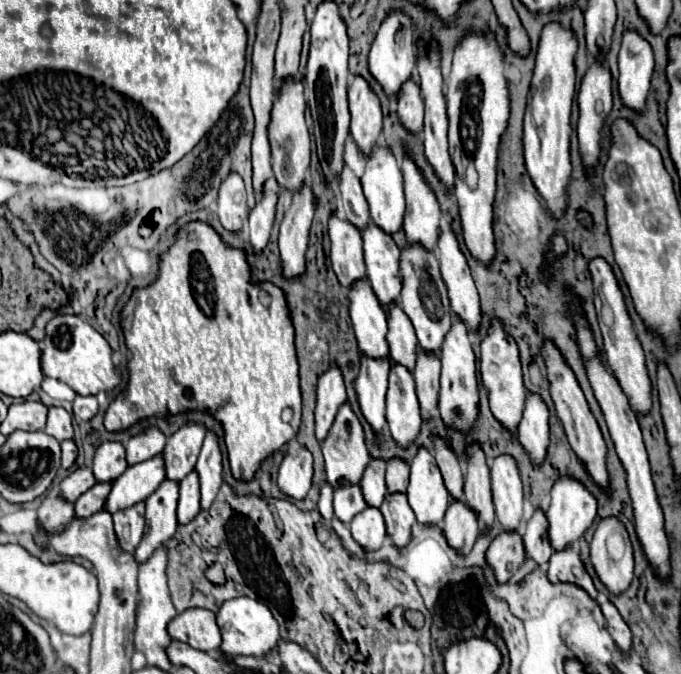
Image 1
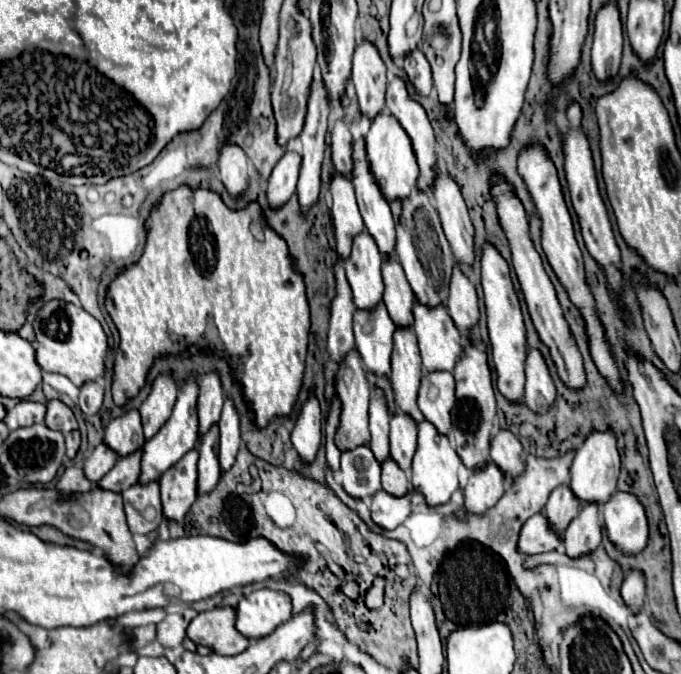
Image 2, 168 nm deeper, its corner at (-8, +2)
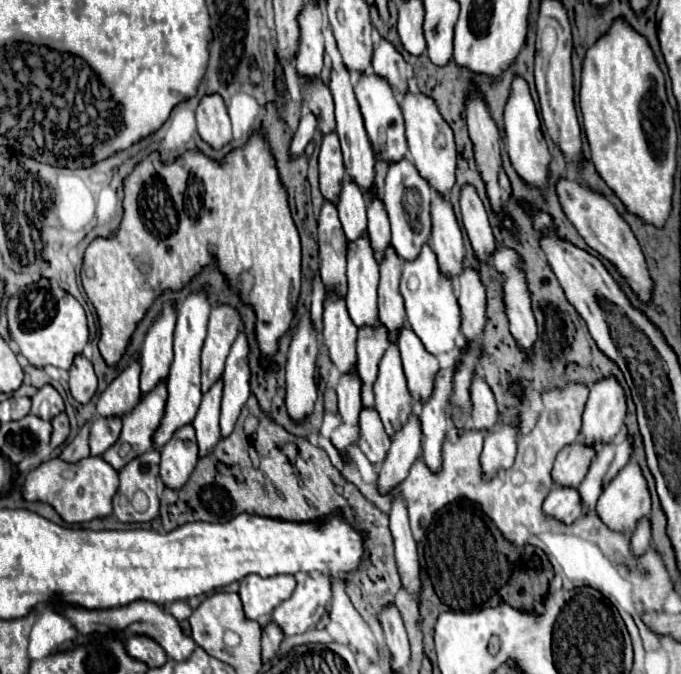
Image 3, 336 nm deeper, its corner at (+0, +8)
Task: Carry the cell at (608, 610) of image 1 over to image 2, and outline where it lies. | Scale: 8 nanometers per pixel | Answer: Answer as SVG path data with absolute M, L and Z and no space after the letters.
M630 572L620 588L620 596L624 600L624 604L632 610L632 612L640 612L644 608L644 578L640 572Z

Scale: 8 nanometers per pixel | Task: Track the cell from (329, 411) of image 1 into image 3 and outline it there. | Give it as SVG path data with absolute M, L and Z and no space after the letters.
M324 200L318 216L320 276L326 290L336 290L340 296L346 294L346 242L334 202Z

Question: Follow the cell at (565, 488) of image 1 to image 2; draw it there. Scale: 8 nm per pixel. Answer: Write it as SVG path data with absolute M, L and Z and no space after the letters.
M594 432L586 438L586 442L576 450L576 456L572 460L570 468L570 490L572 494L582 502L594 502L594 504L606 504L610 496L616 492L616 480L620 472L620 456L616 450L616 438L614 432Z

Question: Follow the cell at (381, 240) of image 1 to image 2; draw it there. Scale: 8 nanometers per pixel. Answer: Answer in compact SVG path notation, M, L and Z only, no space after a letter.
M364 140L354 142L354 188L360 214L364 218L368 234L376 240L376 246L384 258L396 252L396 224L382 192L378 190L364 152Z

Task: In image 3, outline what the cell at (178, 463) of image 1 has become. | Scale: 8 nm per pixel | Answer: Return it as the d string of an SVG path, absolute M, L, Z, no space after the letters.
M216 304L212 308L208 336L202 348L202 392L208 392L208 388L224 372L224 362L232 342L238 336L240 324L240 312L234 306Z

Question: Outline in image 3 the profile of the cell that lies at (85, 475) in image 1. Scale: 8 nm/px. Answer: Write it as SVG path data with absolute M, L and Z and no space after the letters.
M120 416L110 418L94 418L92 430L90 430L90 452L92 456L102 456L120 436L122 420Z

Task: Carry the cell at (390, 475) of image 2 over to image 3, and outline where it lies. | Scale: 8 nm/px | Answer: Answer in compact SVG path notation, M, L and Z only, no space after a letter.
M362 408L358 426L360 426L360 436L358 436L360 450L372 464L382 464L390 448L390 436L384 432L376 408Z

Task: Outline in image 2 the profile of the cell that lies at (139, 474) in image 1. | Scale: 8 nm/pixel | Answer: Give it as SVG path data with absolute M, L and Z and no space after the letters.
M194 380L186 382L178 394L178 400L174 404L170 420L160 428L160 432L150 438L142 448L142 466L140 466L140 480L138 484L150 484L152 480L160 480L160 476L172 468L184 456L188 450L194 448L198 442L198 416L196 416L196 396L198 396L198 384Z

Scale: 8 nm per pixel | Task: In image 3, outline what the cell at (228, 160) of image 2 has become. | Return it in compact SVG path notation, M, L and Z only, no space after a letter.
M220 94L202 96L196 108L196 122L200 136L212 146L222 148L232 140L232 126L226 112L226 104Z

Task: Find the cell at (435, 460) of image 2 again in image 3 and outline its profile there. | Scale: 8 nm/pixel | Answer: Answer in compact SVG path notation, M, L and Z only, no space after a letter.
M456 364L450 368L440 368L436 374L434 390L428 398L428 402L420 408L420 422L424 432L422 442L422 458L434 472L440 470L442 464L442 442L446 436L446 416L444 408L448 404L448 398L452 394L452 374L456 372Z

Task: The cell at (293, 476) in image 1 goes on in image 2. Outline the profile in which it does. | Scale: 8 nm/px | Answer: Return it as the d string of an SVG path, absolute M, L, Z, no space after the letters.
M310 396L292 430L292 446L298 452L302 464L308 466L314 462L320 448L320 436L322 436L322 410L318 400Z

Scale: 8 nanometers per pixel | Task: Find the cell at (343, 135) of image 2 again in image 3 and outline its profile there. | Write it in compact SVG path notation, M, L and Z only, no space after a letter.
M298 76L296 80L298 80L300 96L306 108L318 116L318 130L322 134L332 132L336 126L336 120L334 120L334 102L332 102L330 88L322 80L316 80L316 78Z

